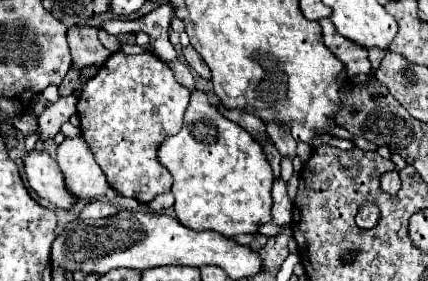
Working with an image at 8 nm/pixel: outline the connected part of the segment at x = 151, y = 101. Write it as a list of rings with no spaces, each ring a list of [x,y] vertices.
[[[122,51],[112,53],[98,69],[98,73],[86,81],[78,97],[80,131],[88,139],[96,163],[102,167],[114,191],[118,191],[124,197],[132,197],[140,203],[150,203],[156,195],[172,187],[172,175],[168,175],[168,169],[160,165],[156,151],[166,137],[176,135],[180,131],[188,101],[190,91],[176,83],[172,69],[164,61],[156,59],[152,53],[142,55],[126,55]]]

